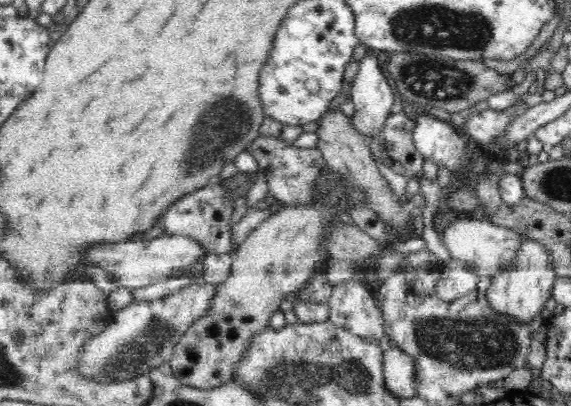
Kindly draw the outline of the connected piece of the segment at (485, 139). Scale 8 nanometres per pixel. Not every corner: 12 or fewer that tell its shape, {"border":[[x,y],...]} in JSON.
{"border":[[527,73],[512,88],[519,102],[504,110],[465,111],[458,129],[484,147],[499,143],[499,134],[526,107],[534,80]]}

